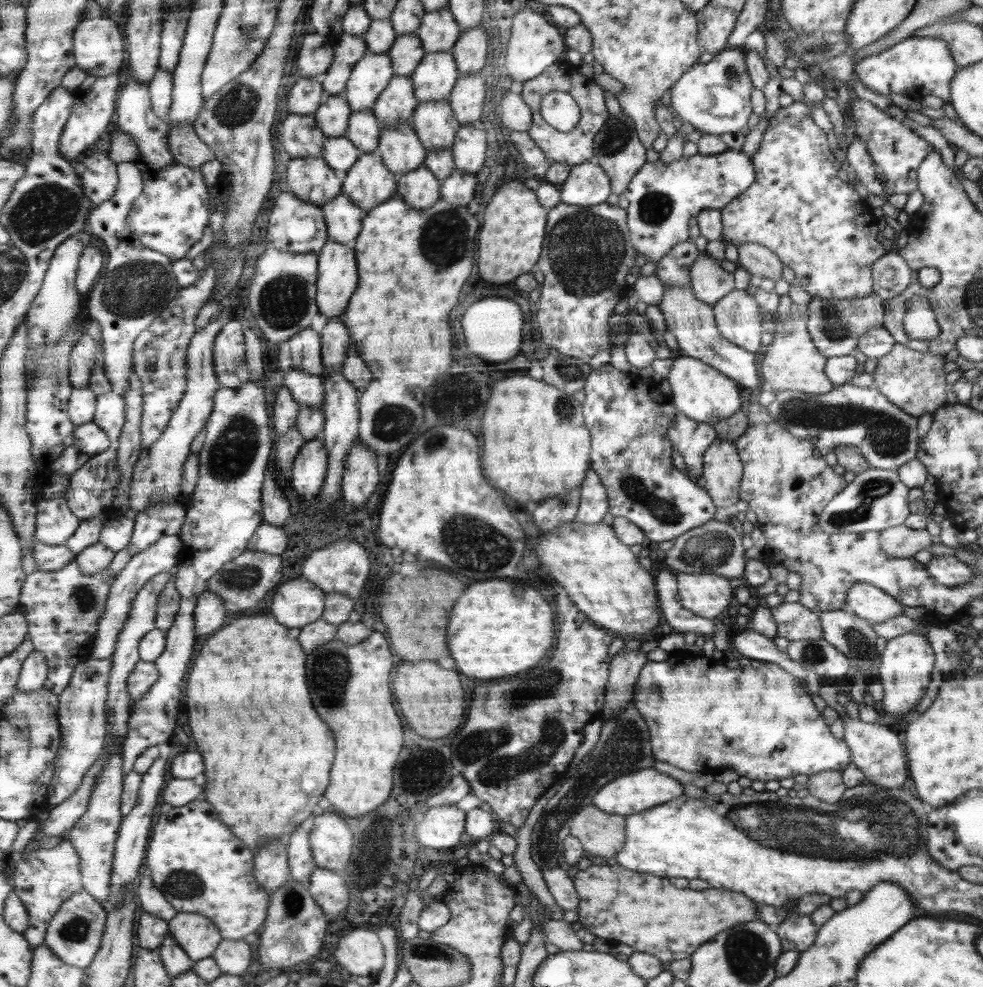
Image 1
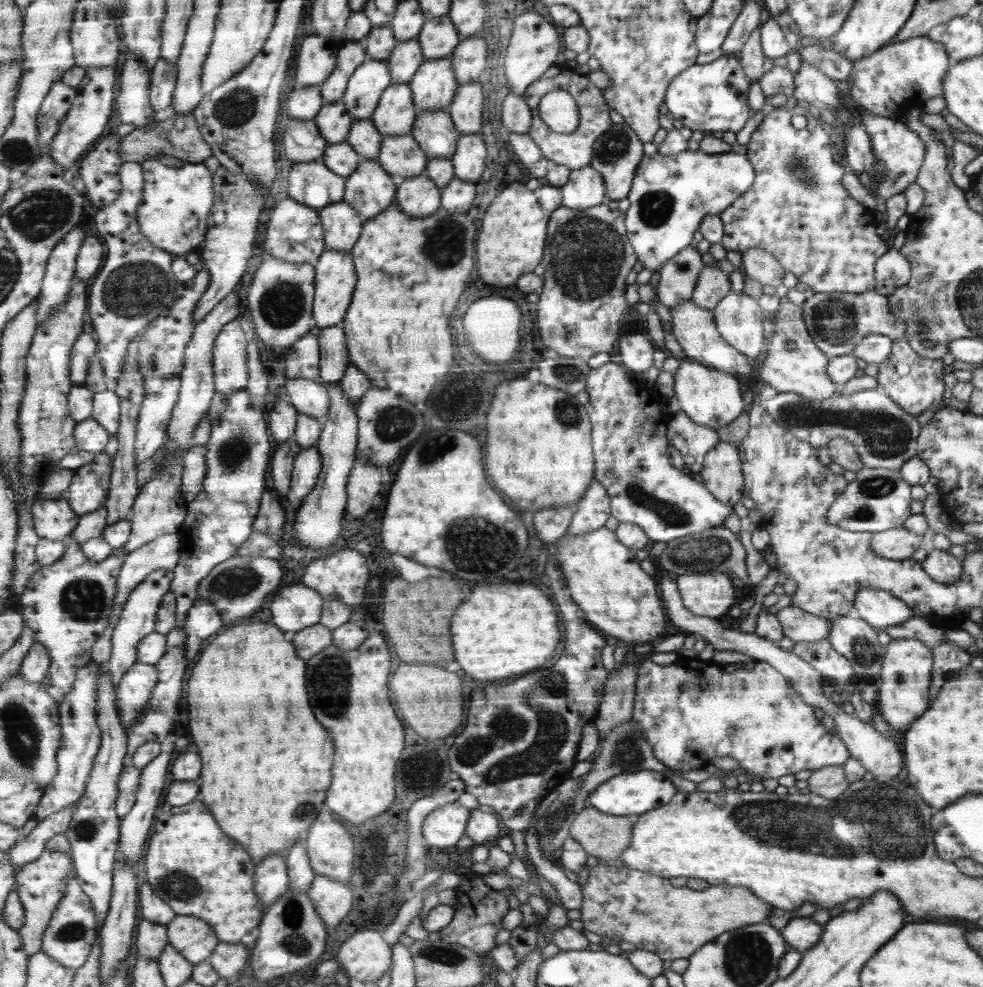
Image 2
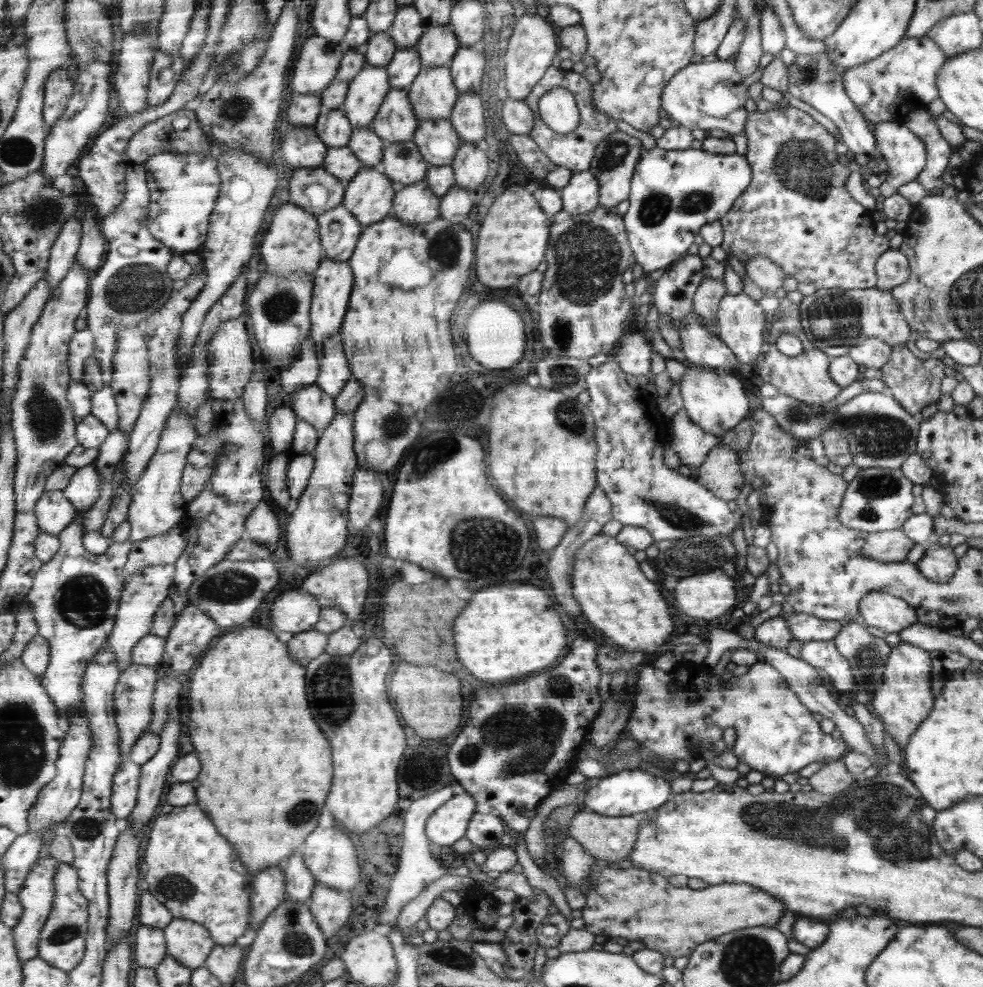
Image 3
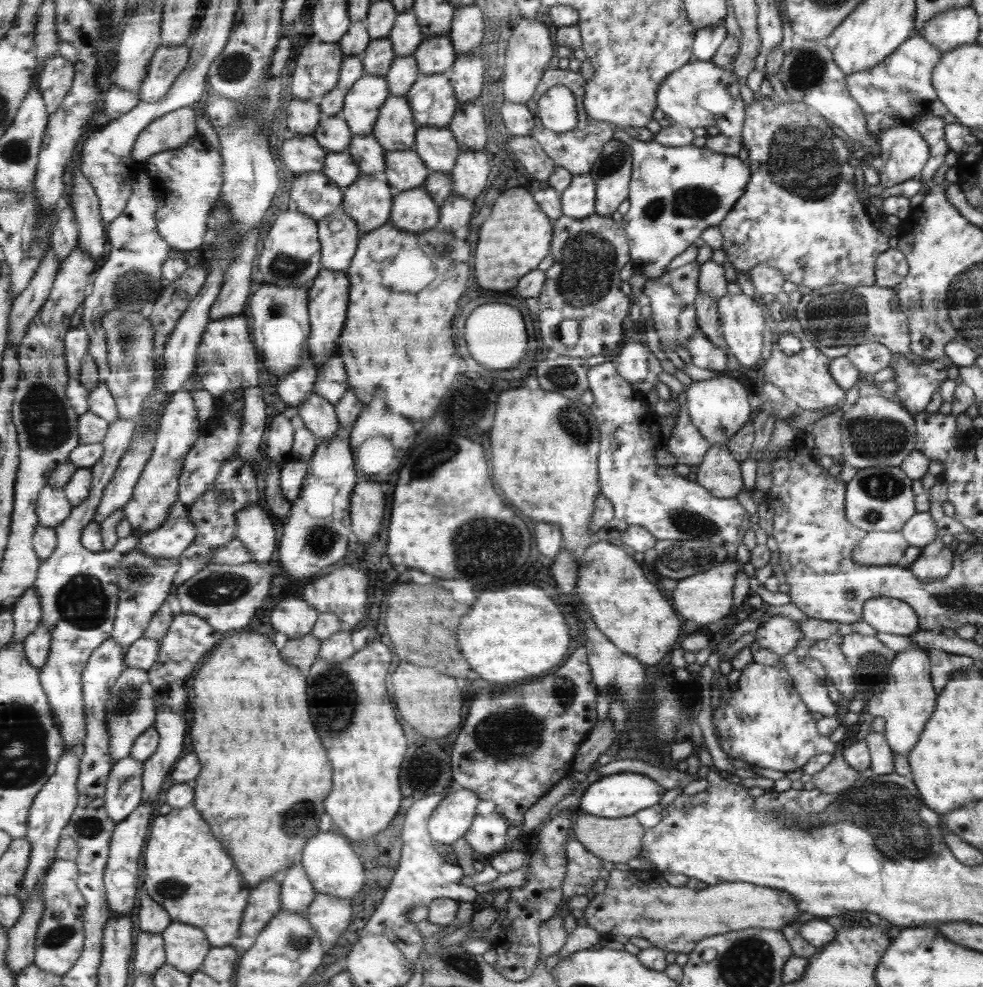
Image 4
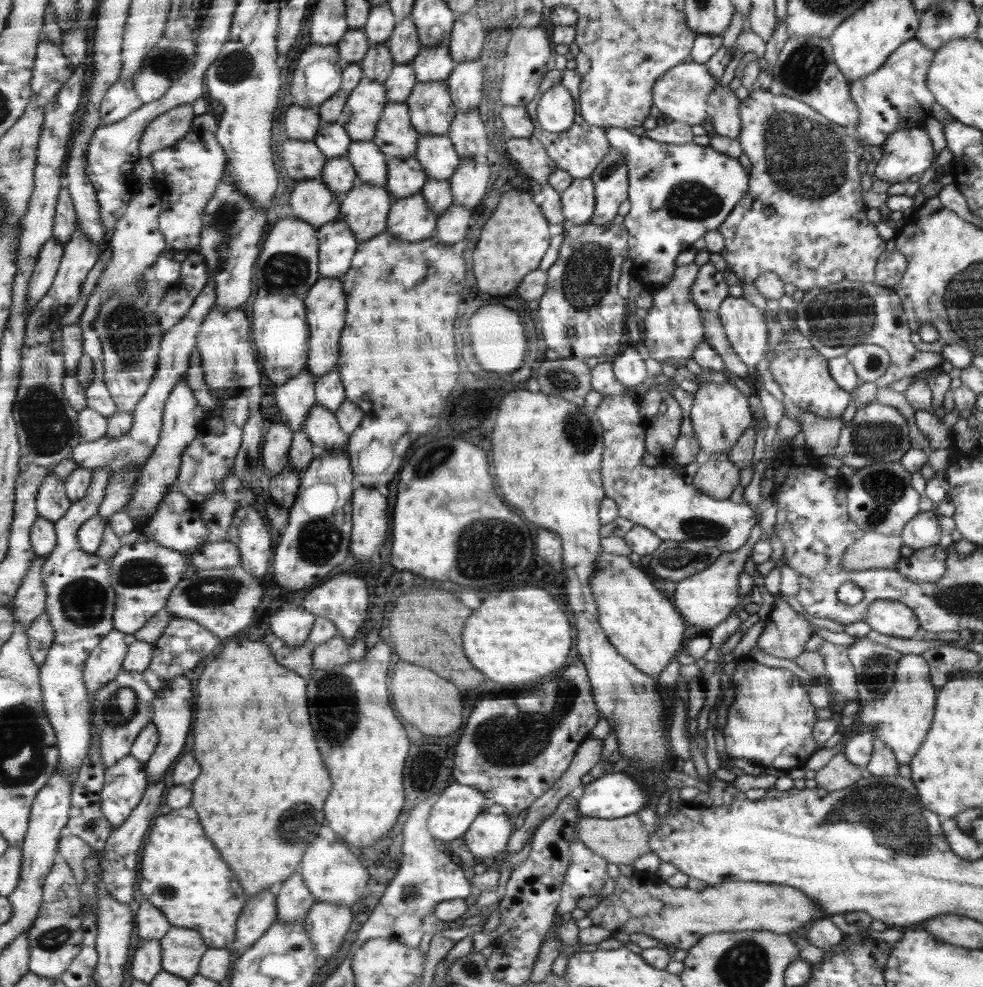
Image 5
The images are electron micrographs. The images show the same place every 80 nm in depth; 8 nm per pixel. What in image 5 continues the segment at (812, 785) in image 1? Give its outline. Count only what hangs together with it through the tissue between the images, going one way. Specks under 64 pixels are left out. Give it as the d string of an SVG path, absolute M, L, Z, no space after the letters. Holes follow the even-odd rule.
M843 752L835 754L829 762L816 771L818 788L836 792L855 784L862 776L864 768L852 764Z

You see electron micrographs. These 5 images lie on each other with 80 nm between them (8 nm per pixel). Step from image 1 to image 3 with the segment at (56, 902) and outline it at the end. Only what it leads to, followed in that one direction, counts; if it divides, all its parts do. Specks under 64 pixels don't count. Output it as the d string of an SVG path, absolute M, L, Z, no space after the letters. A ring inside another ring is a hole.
M54 855L48 858L42 858L38 861L31 870L30 876L26 881L24 890L20 892L20 898L25 906L22 920L18 926L13 927L16 934L16 946L19 947L19 955L23 960L23 964L34 960L40 954L40 944L42 931L46 926L52 911L54 910L56 900L56 883L55 876L57 875L59 866L62 864L59 858Z

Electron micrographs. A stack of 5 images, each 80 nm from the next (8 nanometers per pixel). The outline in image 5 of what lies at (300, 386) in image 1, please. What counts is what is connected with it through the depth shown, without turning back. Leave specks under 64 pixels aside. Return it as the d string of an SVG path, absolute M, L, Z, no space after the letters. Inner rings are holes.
M317 404L309 412L304 426L304 433L317 450L340 450L350 439L343 432L335 413Z

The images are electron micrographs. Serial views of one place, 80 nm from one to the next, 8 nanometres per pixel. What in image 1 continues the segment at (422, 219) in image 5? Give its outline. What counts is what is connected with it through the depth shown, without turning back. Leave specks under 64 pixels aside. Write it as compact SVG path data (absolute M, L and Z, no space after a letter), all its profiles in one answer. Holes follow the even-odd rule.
M422 164L412 173L398 177L396 195L412 209L430 209L442 196L442 182Z

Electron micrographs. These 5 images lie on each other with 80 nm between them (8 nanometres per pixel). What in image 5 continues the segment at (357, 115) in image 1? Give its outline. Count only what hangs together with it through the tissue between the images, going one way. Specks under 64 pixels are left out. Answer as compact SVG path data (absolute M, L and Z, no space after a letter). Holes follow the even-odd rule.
M352 141L346 157L358 172L358 184L386 187L388 157L374 141Z

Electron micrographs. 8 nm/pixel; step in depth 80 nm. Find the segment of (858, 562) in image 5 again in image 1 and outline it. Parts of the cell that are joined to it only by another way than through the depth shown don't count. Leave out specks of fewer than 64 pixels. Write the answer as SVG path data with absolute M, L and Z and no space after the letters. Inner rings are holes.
M904 524L879 531L879 547L896 559L913 557L932 545L932 535L925 528L908 528Z

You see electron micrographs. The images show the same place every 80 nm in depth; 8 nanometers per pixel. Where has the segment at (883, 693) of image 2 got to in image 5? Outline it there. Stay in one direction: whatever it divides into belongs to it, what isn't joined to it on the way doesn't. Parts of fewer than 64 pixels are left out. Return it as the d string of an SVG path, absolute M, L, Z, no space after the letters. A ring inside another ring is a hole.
M905 655L896 666L895 685L881 700L862 703L860 722L867 727L876 727L878 737L888 748L894 751L898 764L911 764L914 754L922 746L934 716L937 691L931 682L930 668L924 656Z

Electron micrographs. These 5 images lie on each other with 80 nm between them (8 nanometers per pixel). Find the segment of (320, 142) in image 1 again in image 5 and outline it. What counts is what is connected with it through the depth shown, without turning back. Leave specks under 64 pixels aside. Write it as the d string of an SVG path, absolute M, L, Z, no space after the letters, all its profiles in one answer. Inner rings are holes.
M286 139L282 166L295 182L322 177L327 157L312 140Z

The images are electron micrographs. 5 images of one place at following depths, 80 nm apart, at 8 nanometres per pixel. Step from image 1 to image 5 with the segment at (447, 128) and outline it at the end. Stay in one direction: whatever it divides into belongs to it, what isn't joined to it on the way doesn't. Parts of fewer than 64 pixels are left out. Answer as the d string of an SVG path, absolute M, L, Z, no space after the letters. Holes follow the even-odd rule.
M420 134L416 160L426 168L429 179L448 181L462 159L447 134Z

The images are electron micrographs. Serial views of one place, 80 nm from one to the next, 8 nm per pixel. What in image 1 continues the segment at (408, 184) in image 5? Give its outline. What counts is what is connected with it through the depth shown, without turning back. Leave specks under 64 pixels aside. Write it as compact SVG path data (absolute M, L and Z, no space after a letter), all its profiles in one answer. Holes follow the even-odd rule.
M409 121L399 126L382 126L382 137L376 152L388 170L398 177L404 177L423 164L428 150Z

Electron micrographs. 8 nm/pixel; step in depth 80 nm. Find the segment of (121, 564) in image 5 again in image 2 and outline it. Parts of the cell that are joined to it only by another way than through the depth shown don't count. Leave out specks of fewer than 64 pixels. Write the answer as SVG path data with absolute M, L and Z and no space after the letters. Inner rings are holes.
M158 569L154 573L150 573L146 581L142 585L138 586L138 589L131 594L131 597L128 599L126 609L124 609L123 616L117 629L115 630L114 644L115 652L112 655L110 661L112 676L114 676L114 690L116 690L116 704L119 708L118 703L118 690L120 690L120 684L124 678L131 672L134 666L140 664L139 656L139 644L148 636L150 633L155 632L155 622L158 618L158 610L162 607L163 597L170 592L171 582L174 580L174 570L173 569Z

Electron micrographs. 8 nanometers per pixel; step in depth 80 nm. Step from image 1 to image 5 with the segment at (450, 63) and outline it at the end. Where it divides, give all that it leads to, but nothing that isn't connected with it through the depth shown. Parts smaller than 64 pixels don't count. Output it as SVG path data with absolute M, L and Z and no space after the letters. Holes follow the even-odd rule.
M445 80L418 82L405 103L410 107L411 123L419 134L448 134L455 120L455 107L452 102L450 86Z

